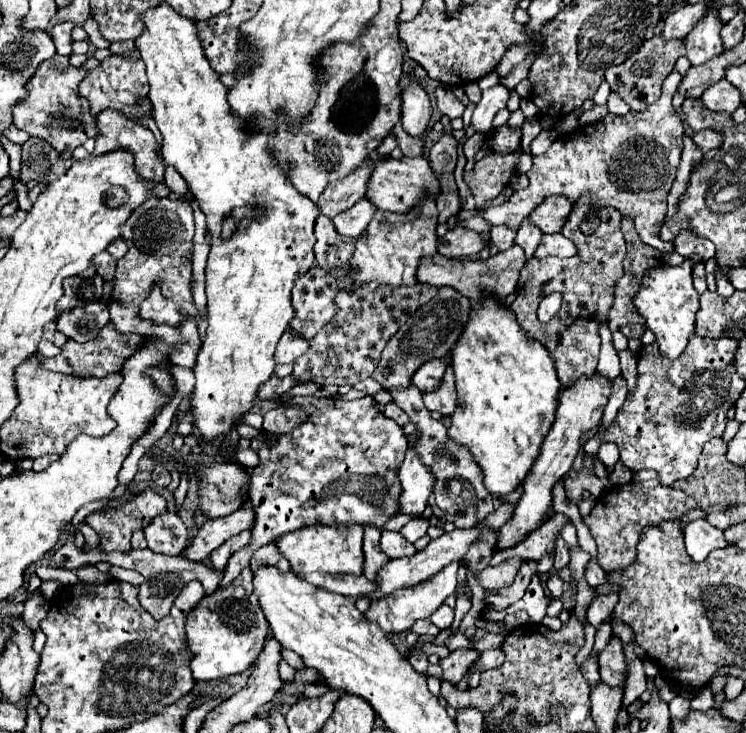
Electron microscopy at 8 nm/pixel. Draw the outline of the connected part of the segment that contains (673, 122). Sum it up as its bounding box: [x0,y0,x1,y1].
[483,69,685,253]

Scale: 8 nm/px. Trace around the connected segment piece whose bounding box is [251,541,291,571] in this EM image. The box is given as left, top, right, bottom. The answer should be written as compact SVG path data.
M275 541L267 543L265 547L261 547L261 549L253 555L251 565L255 565L255 561L263 561L263 563L269 563L269 565L279 567L279 571L289 571L289 569L291 569L291 567L289 567L289 561L283 561L283 557L281 557L277 551L279 551L279 549L277 549Z

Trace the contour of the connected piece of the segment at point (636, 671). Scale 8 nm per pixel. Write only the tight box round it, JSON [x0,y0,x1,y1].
[622,644,647,707]

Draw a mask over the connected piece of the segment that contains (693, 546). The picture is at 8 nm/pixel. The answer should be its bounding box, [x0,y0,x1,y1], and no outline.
[685,519,727,563]

